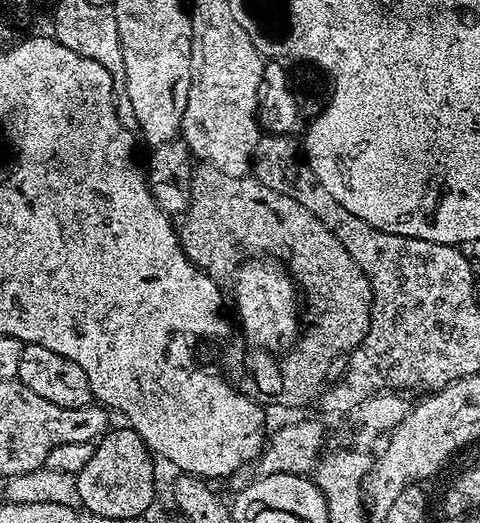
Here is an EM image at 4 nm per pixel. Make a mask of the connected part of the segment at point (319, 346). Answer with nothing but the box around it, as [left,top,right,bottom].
[179,165,372,399]

